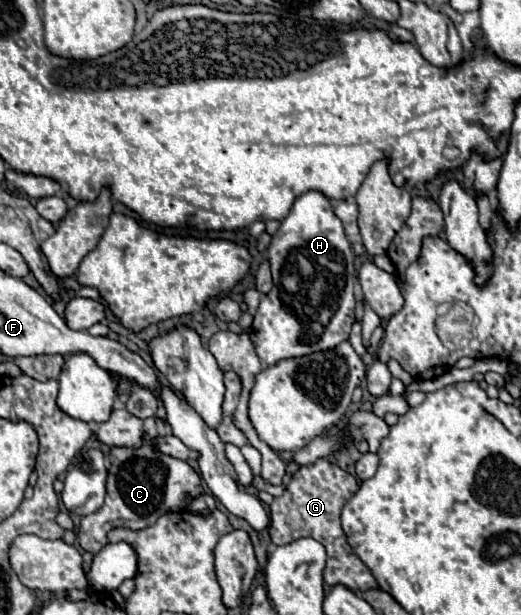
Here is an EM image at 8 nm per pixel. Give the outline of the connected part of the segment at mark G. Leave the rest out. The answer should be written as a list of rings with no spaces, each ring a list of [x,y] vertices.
[[[320,458],[310,466],[302,466],[294,476],[288,488],[280,498],[274,498],[270,504],[270,538],[274,544],[288,544],[294,540],[300,540],[304,536],[310,536],[318,540],[328,554],[326,568],[324,568],[324,582],[328,586],[344,584],[354,592],[364,592],[368,588],[376,588],[376,580],[372,572],[360,562],[360,558],[354,556],[346,534],[340,526],[340,510],[342,506],[356,494],[358,482],[354,476],[338,468],[336,464]]]

